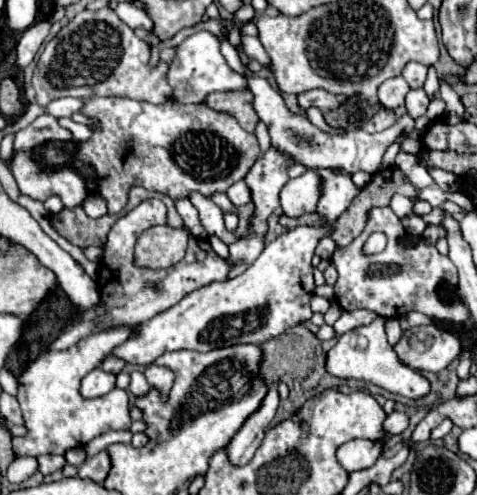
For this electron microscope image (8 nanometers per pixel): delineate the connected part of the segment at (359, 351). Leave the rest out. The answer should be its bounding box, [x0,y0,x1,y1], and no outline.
[326,317,430,401]

